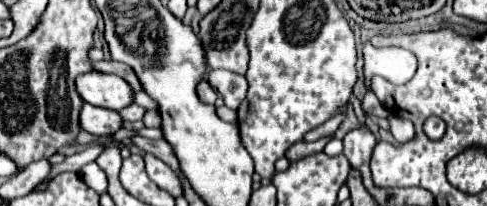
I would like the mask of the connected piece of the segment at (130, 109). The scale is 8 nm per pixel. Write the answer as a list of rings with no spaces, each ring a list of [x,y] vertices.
[[[131,103],[131,105],[127,105],[127,109],[123,109],[123,111],[119,111],[119,115],[123,121],[135,122],[143,119],[145,114],[145,109],[140,107],[139,105],[135,105],[135,103]]]

